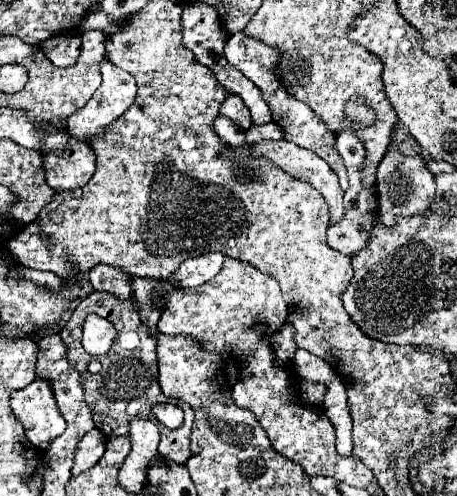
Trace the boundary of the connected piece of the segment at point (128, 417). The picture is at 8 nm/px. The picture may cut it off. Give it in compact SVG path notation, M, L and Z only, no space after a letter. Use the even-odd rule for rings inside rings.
M96 291L90 293L72 311L72 317L66 323L66 327L60 331L60 337L66 345L68 363L72 363L72 367L80 373L80 379L84 385L84 401L92 409L94 425L106 437L128 435L128 421L132 421L132 417L149 419L153 417L152 407L156 403L170 403L172 401L172 399L166 399L160 393L160 387L156 385L156 355L154 355L156 345L148 333L148 327L140 319L134 299L128 301L128 305L124 305L124 301L116 301L116 297L112 297L110 293L96 293ZM90 313L106 317L116 327L116 337L114 337L110 351L106 355L98 357L98 361L102 363L102 369L96 375L88 373L86 365L90 363L92 357L80 345L84 319Z

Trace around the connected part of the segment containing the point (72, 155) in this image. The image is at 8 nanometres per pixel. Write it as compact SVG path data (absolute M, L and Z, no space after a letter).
M68 135L68 145L62 153L42 157L46 181L56 193L74 191L88 183L94 175L94 153L86 141Z

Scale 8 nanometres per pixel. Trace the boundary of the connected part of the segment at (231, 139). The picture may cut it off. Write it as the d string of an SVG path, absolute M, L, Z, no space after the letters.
M218 115L216 117L216 121L214 121L214 131L216 131L216 135L224 141L224 143L228 143L228 145L246 145L246 139L244 139L244 131L234 123L234 121L230 121L228 117L222 117L222 115Z

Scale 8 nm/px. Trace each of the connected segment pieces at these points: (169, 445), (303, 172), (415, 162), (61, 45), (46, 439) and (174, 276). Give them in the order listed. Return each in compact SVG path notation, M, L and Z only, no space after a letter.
M180 403L180 409L184 411L186 419L178 429L168 429L164 427L158 420L158 428L161 432L161 439L158 446L158 453L162 457L166 457L168 461L174 461L178 465L184 465L190 459L190 429L192 429L192 421L194 421L194 413L186 403Z
M280 139L280 141L258 141L258 143L250 145L250 149L252 149L252 157L262 157L262 159L272 161L278 169L286 171L294 179L310 183L320 195L324 195L332 223L338 223L338 221L344 219L344 205L342 205L342 195L344 193L342 193L342 189L338 185L338 177L336 177L336 173L332 173L332 169L328 167L328 163L324 159L316 157L316 153L300 149L300 147L296 147L294 143L290 143L286 139Z
M396 149L388 151L378 165L378 203L380 203L380 221L388 229L398 223L398 217L414 217L424 213L436 199L436 181L432 181L432 173L424 169L422 157L400 157Z
M64 33L50 37L40 45L40 51L56 67L72 67L80 55L80 35Z
M36 379L28 387L12 393L10 407L24 425L28 441L38 449L46 449L66 429L66 421L56 409L52 387L44 379Z
M204 253L200 257L182 261L176 271L168 275L168 283L178 287L198 287L206 281L210 281L220 269L222 269L224 255L222 253Z

